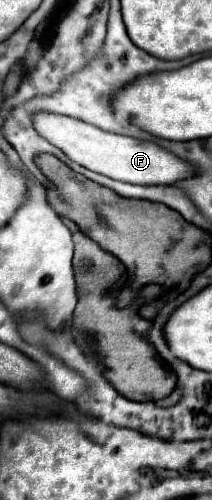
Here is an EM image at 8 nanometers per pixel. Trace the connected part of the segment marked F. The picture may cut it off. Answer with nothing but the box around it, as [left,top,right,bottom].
[35,111,195,185]

